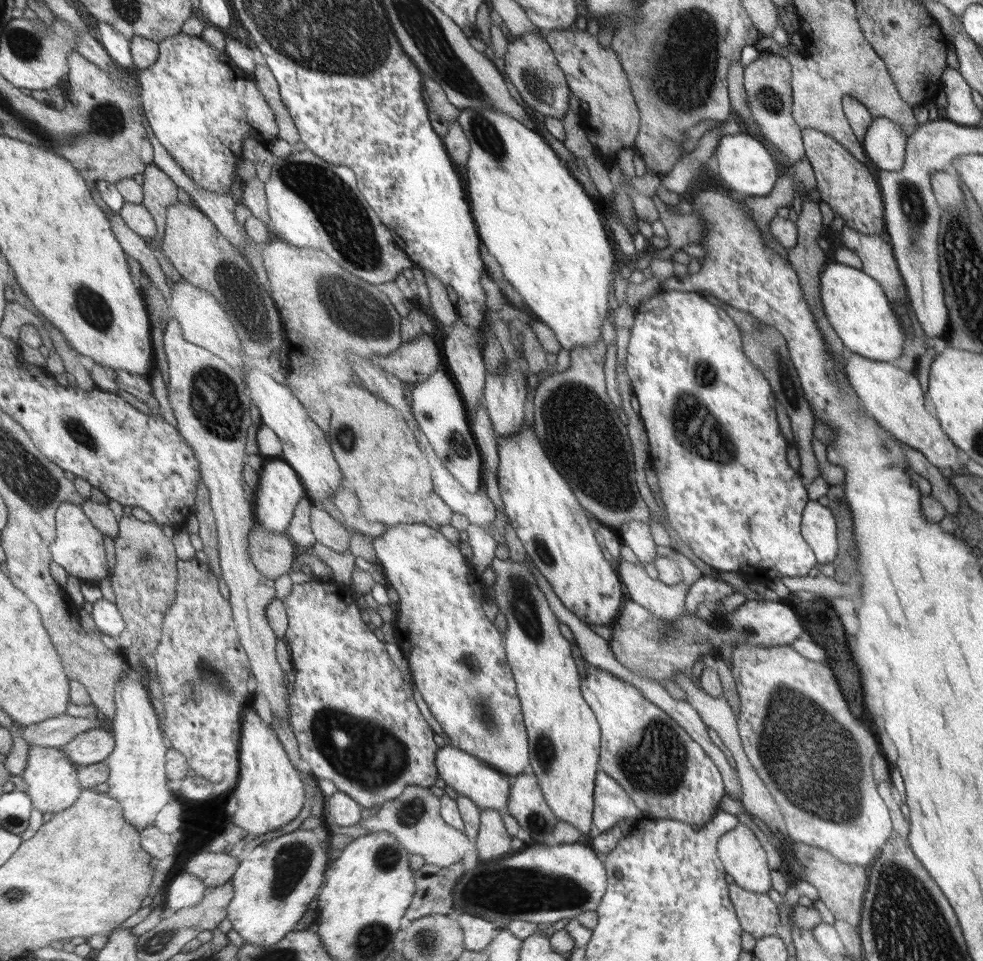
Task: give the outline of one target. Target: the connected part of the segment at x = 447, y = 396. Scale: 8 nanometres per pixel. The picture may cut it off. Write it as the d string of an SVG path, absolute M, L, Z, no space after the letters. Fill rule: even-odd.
M442 367L435 369L425 380L415 383L411 387L411 406L415 423L426 439L429 440L432 449L441 464L451 473L455 480L471 494L479 492L479 453L469 426L467 416L461 404L461 398L455 390L451 378L445 374Z

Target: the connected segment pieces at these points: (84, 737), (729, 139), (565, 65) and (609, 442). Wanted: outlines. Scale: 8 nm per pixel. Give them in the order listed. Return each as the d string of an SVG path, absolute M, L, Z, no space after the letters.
M101 728L88 730L61 747L78 766L91 766L107 760L116 747L114 734Z
M744 131L739 134L721 136L714 156L718 164L719 178L717 180L733 192L739 192L742 197L769 194L781 171L777 161L762 142Z
M551 30L544 33L544 38L554 53L572 95L588 105L588 112L582 116L582 128L596 149L595 159L604 166L615 163L616 152L633 144L640 123L638 108L616 52L609 44L601 46L596 36L589 35L585 30Z
M598 338L590 346L575 346L569 351L569 368L561 372L551 372L533 392L533 428L543 452L569 485L577 502L593 514L600 525L619 531L629 521L649 523L649 510L641 500L633 480L633 456L625 426L619 422L617 412L609 398L605 396L603 382L603 360L605 344Z

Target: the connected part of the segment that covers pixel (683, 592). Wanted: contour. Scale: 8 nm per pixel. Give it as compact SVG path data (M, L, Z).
M621 558L617 561L619 566L616 566L616 570L633 602L639 603L661 621L674 621L684 611L683 601L690 589L688 584L667 585L651 579L640 565Z

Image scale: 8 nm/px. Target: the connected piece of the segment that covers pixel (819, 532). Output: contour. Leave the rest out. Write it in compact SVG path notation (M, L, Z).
M810 500L802 510L801 535L814 550L817 565L832 562L837 550L835 542L835 519L832 511Z

